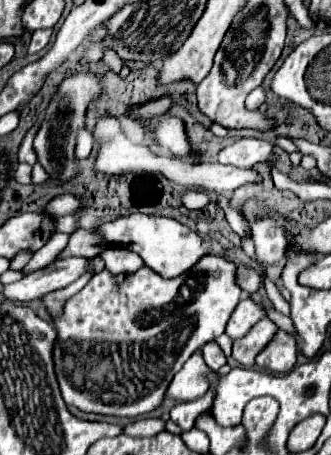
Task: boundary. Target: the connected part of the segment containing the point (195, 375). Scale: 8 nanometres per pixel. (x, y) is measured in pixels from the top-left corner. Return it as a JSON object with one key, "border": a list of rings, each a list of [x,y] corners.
{"border":[[[197,350],[174,374],[172,382],[166,388],[166,398],[192,402],[206,394],[209,388],[208,367],[203,361],[201,350]]]}

